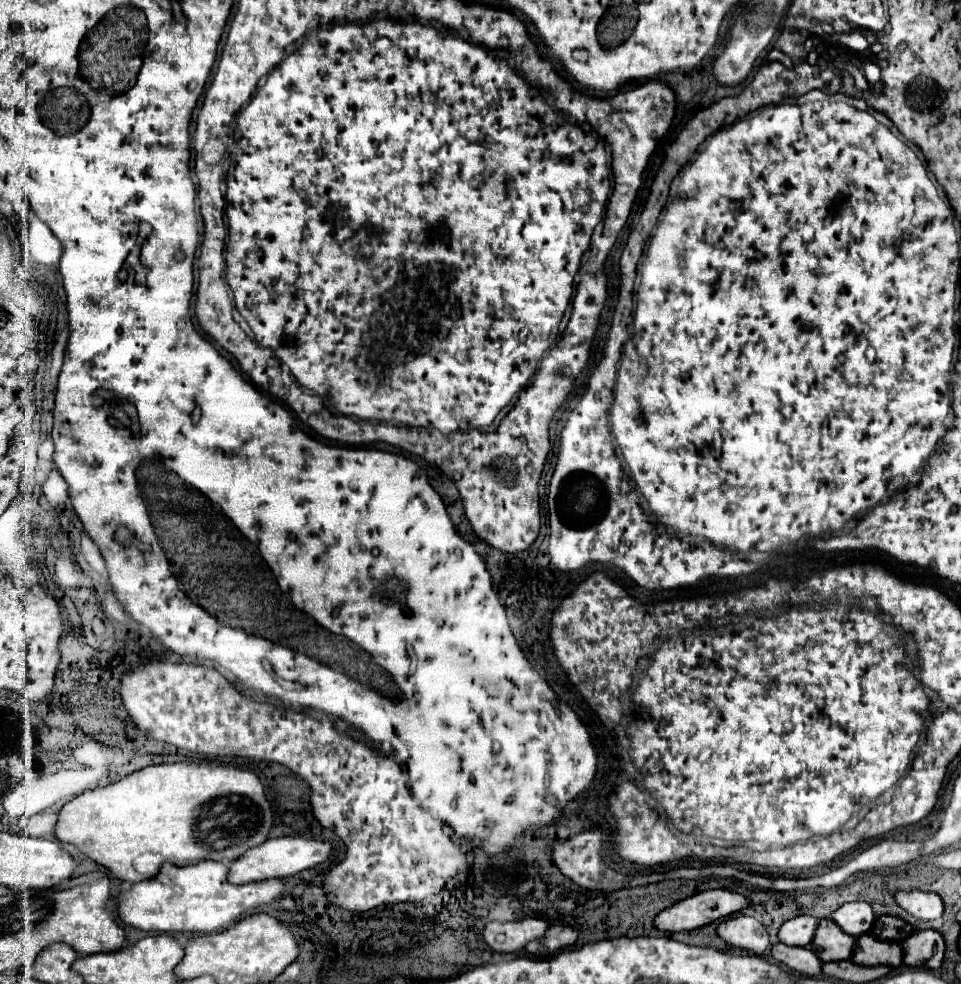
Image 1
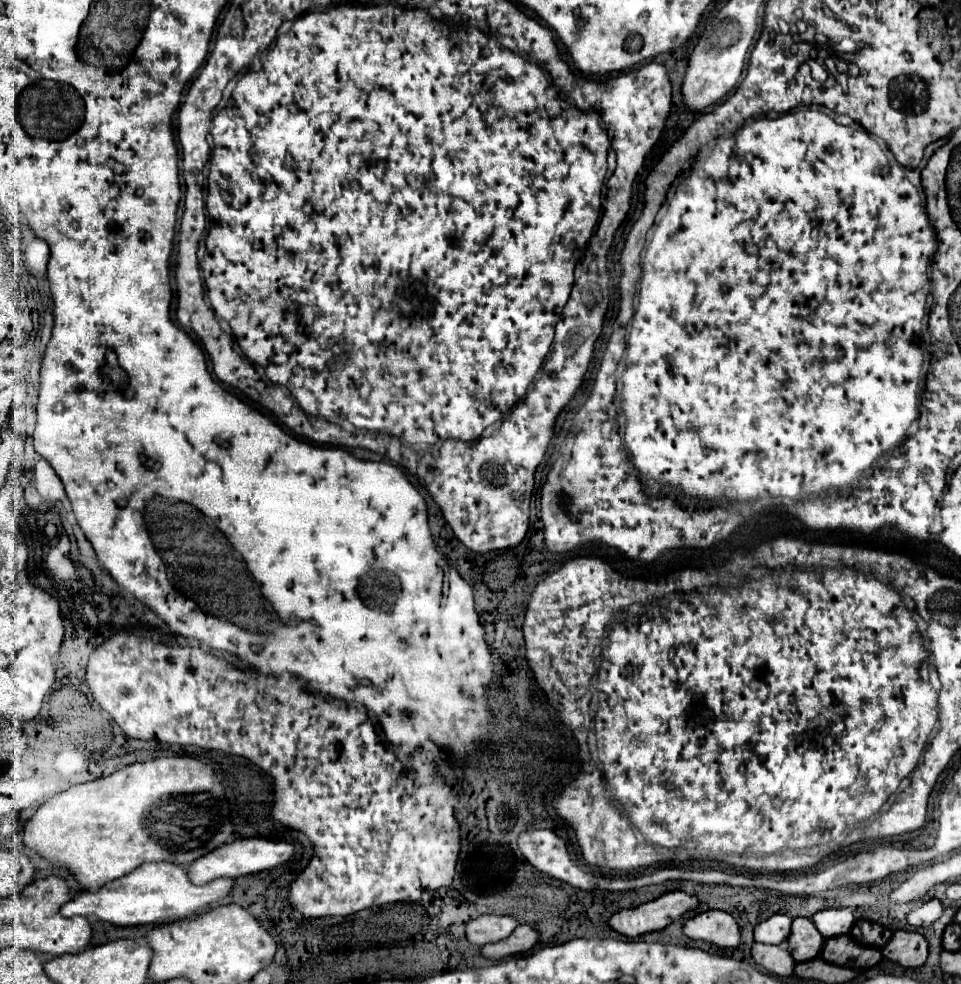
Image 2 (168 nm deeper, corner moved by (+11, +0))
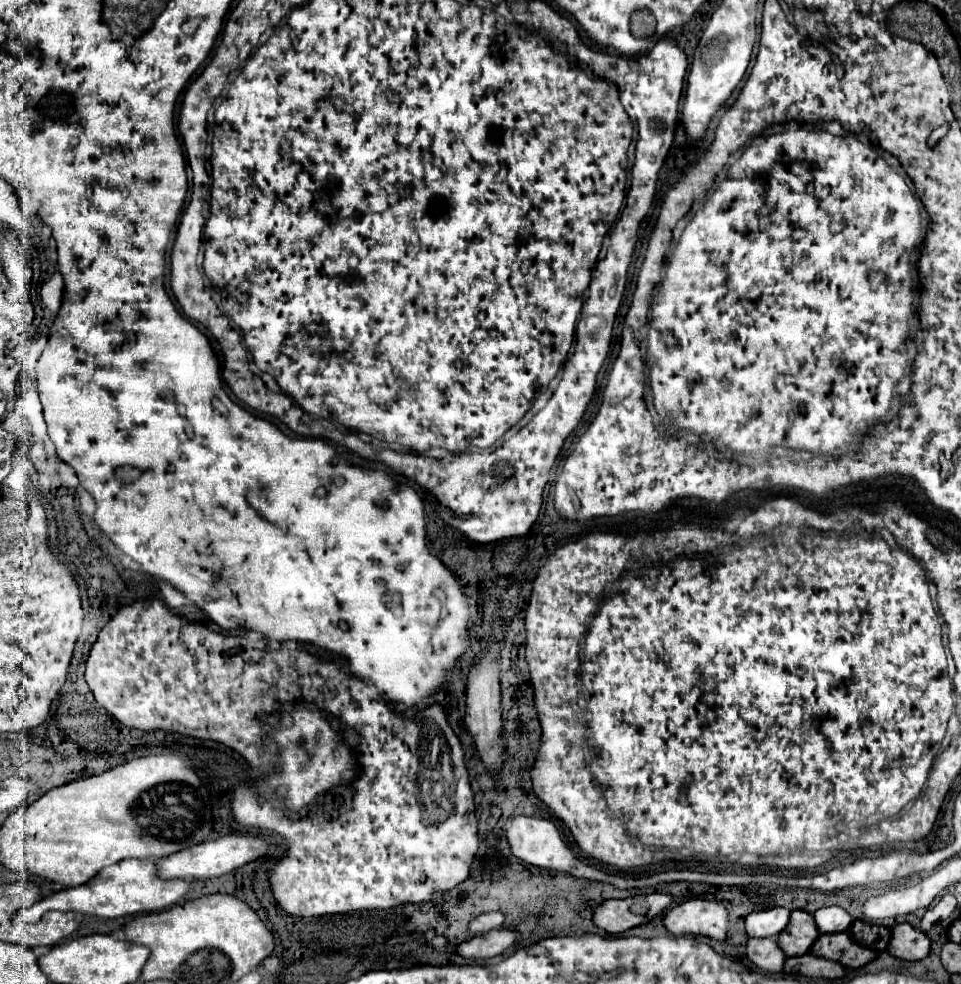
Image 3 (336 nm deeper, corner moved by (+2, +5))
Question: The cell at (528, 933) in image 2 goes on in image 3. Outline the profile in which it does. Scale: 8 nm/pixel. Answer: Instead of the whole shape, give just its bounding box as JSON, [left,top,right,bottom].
[457,929,515,959]

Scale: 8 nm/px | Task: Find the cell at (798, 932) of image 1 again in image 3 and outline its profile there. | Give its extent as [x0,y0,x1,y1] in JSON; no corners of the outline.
[745,907,789,937]

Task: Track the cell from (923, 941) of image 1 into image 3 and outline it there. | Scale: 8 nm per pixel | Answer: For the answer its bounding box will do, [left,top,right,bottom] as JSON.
[889,923,929,961]

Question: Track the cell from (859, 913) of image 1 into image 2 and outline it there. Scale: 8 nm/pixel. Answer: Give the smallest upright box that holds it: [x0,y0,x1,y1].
[812,908,854,938]

